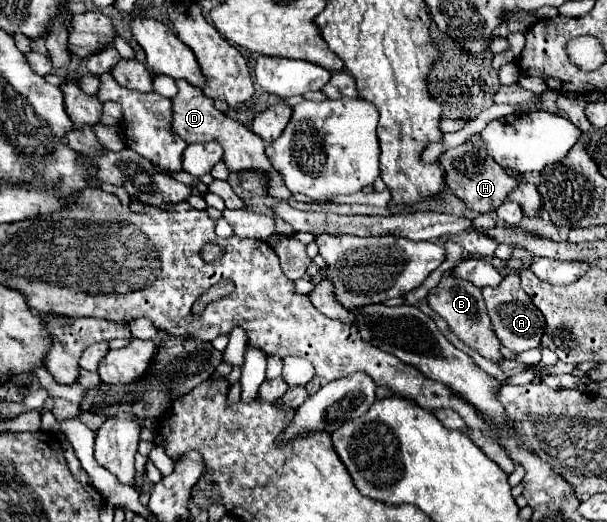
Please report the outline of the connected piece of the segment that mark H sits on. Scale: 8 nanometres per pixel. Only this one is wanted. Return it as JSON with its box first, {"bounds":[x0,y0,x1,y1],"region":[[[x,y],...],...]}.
{"bounds":[440,142,526,214],"region":[[[464,142],[460,144],[458,148],[452,148],[452,150],[446,150],[442,156],[440,156],[440,164],[446,172],[446,184],[448,188],[470,208],[470,210],[476,210],[480,214],[486,214],[486,212],[492,212],[496,210],[506,198],[508,194],[518,186],[522,184],[526,178],[524,174],[518,174],[518,176],[510,176],[506,174],[506,170],[502,166],[496,164],[496,160],[484,150],[484,148],[476,148],[472,146],[470,142]]]}

